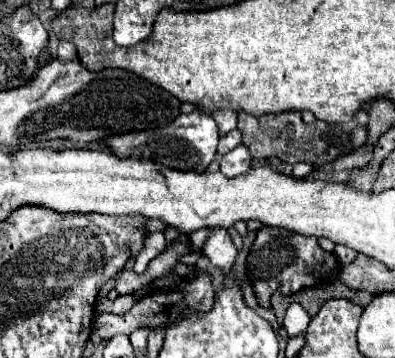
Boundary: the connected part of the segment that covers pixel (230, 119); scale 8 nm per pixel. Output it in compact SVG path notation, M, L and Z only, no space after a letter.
M217 109L211 115L219 126L220 137L237 128L237 113L232 109Z

